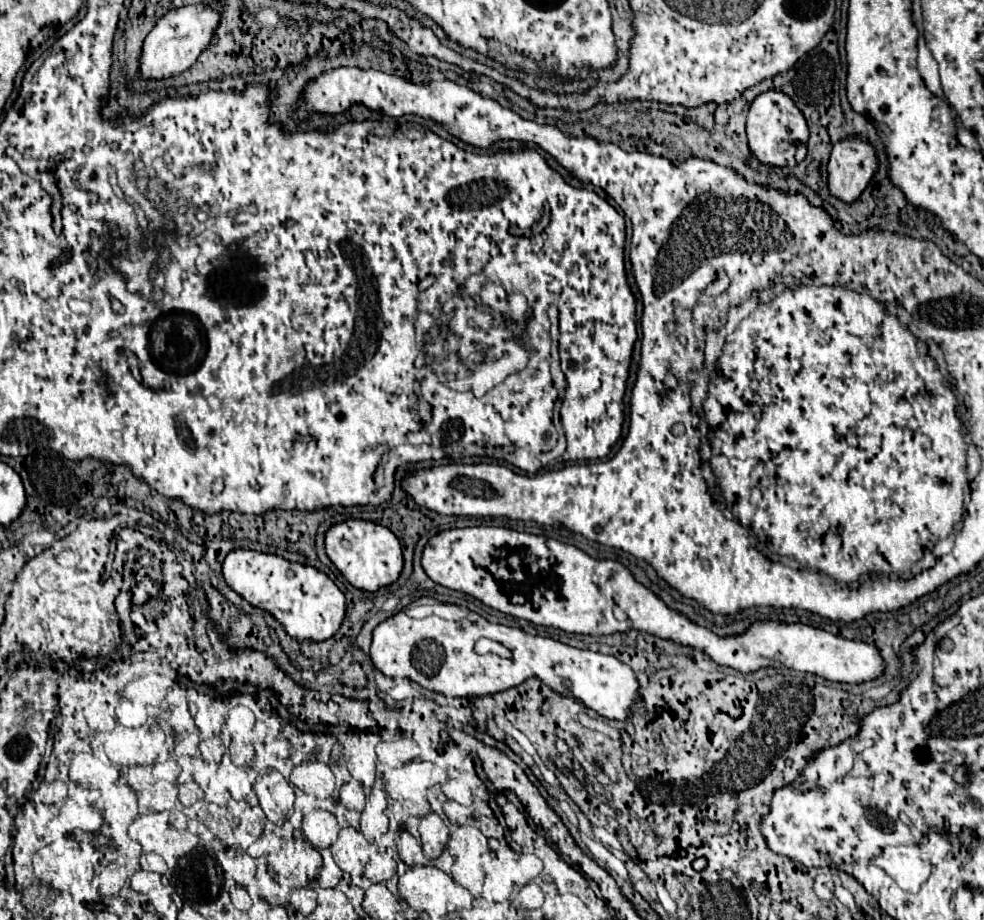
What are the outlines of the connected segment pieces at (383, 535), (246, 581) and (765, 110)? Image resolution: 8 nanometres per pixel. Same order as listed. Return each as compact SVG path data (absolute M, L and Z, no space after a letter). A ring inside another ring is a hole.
M349 520L343 524L331 526L325 536L325 548L327 548L329 560L345 576L345 580L359 590L377 592L379 588L385 588L397 582L403 570L403 554L401 554L401 544L397 536L391 530L373 522Z
M231 550L223 562L223 578L251 606L271 614L281 622L285 632L297 642L329 640L343 624L345 596L319 570L287 562L275 554L255 550Z
M767 90L751 102L751 108L747 114L747 138L749 138L751 152L763 164L795 166L805 158L809 128L807 128L805 116L787 94L781 94L779 90Z

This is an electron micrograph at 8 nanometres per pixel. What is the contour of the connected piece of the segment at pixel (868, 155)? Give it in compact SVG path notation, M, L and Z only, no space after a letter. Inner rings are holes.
M859 136L843 138L833 146L829 160L829 190L843 202L853 202L867 188L879 168L875 148Z

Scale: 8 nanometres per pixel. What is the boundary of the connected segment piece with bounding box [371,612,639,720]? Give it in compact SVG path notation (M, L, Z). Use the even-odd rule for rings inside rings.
M399 612L373 630L371 662L379 672L393 680L409 678L411 682L417 682L427 690L453 698L475 698L503 692L535 676L557 694L579 700L583 706L595 710L607 720L629 718L633 704L639 700L637 676L615 656L591 650L577 650L553 638L531 636L521 628L491 624L473 612L461 622L449 622L439 616L415 620L409 618L405 612ZM483 636L505 644L513 652L513 662L495 654L475 654L473 644L477 638Z

